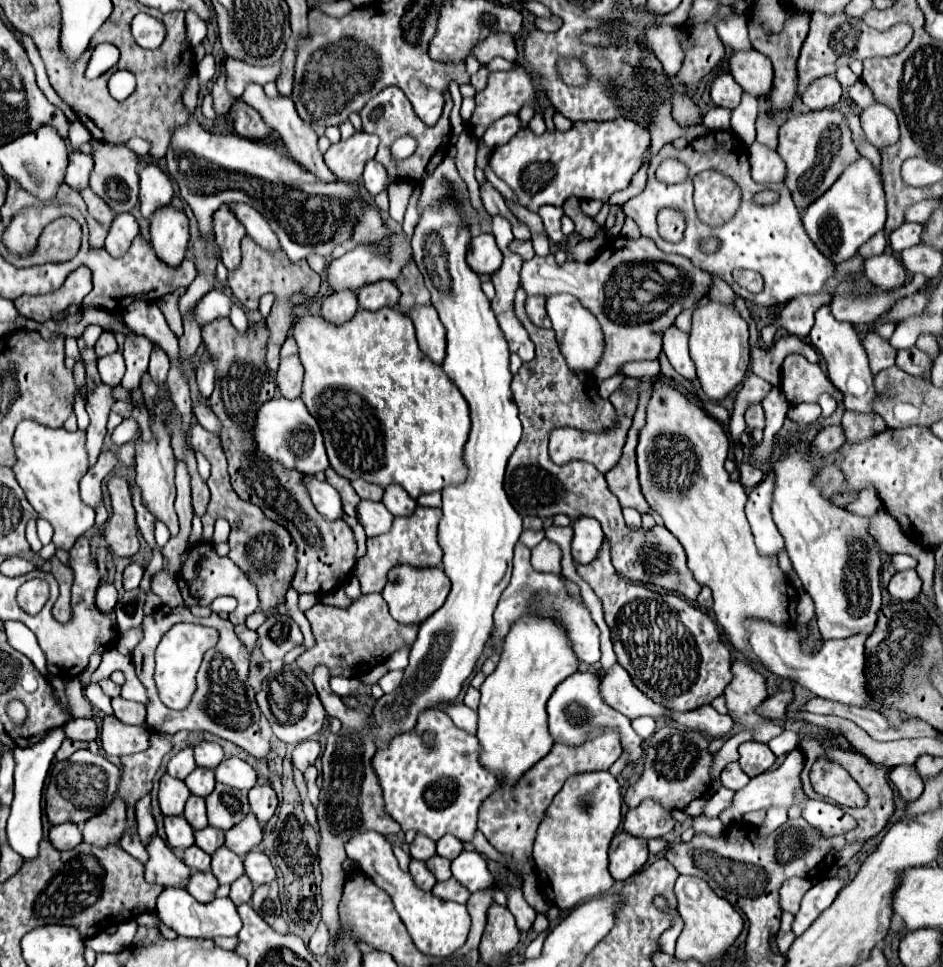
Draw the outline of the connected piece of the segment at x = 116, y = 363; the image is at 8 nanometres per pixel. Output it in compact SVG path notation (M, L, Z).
M120 351L112 353L112 355L104 355L98 359L98 371L100 371L100 379L106 385L120 385L122 377L124 377L124 357Z

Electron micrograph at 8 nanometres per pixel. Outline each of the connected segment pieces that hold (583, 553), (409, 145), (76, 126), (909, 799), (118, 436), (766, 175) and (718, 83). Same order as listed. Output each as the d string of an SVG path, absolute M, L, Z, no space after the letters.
M578 517L572 525L574 539L572 539L572 557L576 563L594 561L596 553L600 551L604 533L600 523L592 517Z
M402 135L402 137L398 137L398 139L392 143L392 157L394 157L396 161L404 161L404 159L408 159L408 157L414 155L416 145L418 145L418 143L416 143L414 137Z
M74 119L74 121L70 121L70 129L68 129L68 139L70 139L70 143L72 143L72 147L74 149L78 149L82 143L86 143L86 141L90 141L92 139L92 135L88 133L88 129L78 121L78 119Z
M904 765L894 767L890 771L890 781L896 785L896 789L906 805L914 803L924 791L924 781L920 779L920 775L916 773L914 767L904 767Z
M124 419L116 431L112 433L112 441L114 443L128 443L128 441L136 441L140 437L140 429L138 423L134 419Z
M754 143L750 149L750 165L752 165L752 177L758 183L778 183L784 181L784 161L776 151L770 151L768 147Z
M730 73L718 75L712 83L710 89L710 97L718 107L726 107L726 109L734 109L740 103L740 95L742 95L742 87L734 81L734 77Z

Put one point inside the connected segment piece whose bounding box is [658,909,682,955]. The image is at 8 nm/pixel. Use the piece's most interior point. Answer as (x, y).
(668, 938)

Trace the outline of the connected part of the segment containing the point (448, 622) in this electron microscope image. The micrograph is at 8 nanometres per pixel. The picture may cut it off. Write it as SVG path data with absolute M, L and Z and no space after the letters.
M436 205L436 209L430 209L420 217L420 223L416 225L416 231L412 237L414 261L420 273L424 275L424 283L428 291L432 293L432 305L436 307L440 321L446 327L448 347L446 347L446 357L442 367L452 377L452 381L456 383L464 399L468 401L472 427L462 455L462 461L468 469L466 481L448 485L446 489L442 489L444 515L438 525L438 541L444 551L444 559L442 559L444 573L450 577L452 589L446 603L420 625L420 633L412 645L412 657L410 657L408 669L404 669L404 681L400 689L376 701L376 725L380 729L380 741L376 741L378 749L384 749L384 745L388 745L388 741L394 735L410 731L416 725L420 711L434 707L438 703L454 701L456 695L462 691L462 683L472 673L476 659L480 657L488 641L488 635L492 631L492 613L496 609L496 603L502 591L510 582L514 547L522 533L522 517L516 513L516 509L506 497L506 491L502 489L506 461L512 455L522 435L518 407L512 401L512 393L510 393L510 381L512 381L512 373L508 369L510 351L498 327L498 321L490 309L490 301L480 289L480 279L466 263L468 243L470 243L470 231L464 229L464 225L460 225L460 219L456 217L456 213L452 213L452 209L440 209L440 205Z

